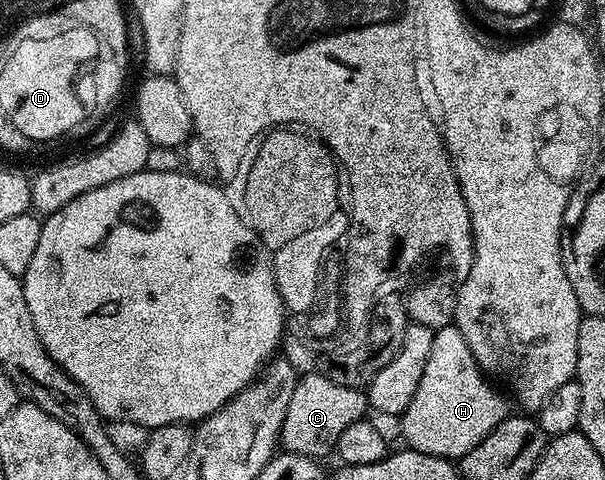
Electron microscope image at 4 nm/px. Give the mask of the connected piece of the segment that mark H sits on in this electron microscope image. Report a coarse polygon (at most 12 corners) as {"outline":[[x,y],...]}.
{"outline":[[436,328],[401,417],[412,452],[459,461],[509,415],[461,330]]}

